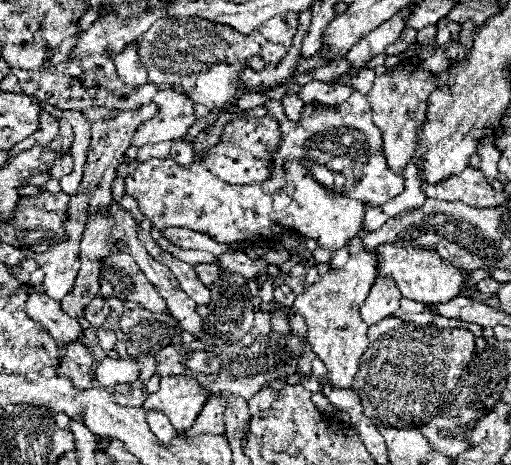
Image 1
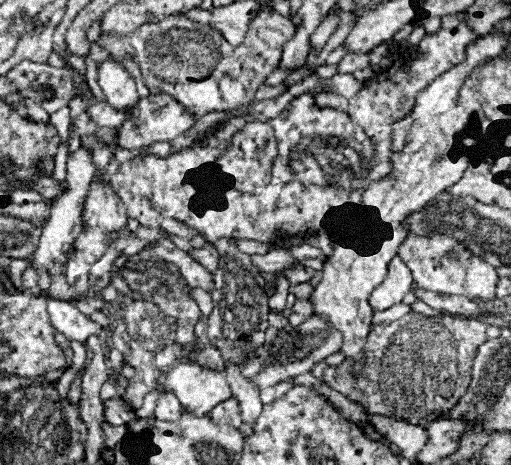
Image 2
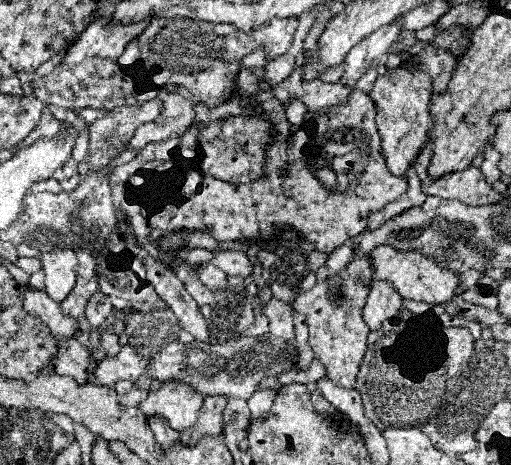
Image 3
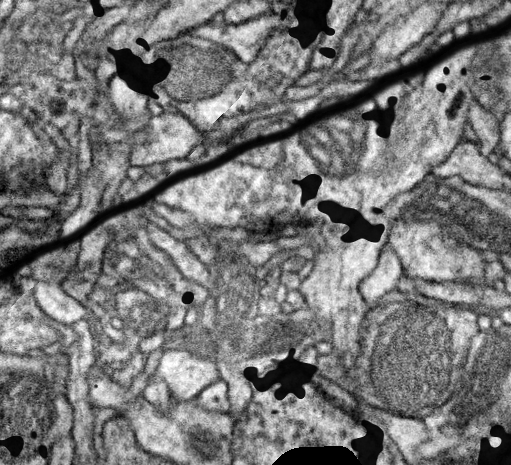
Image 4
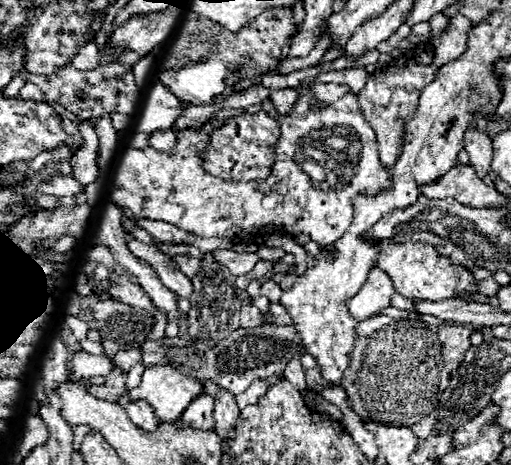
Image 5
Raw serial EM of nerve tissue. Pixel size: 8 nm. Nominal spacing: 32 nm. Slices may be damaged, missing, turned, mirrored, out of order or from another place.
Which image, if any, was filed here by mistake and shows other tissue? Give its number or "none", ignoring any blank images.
none

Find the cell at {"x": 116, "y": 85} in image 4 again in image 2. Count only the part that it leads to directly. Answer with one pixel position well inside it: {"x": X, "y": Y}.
{"x": 120, "y": 87}

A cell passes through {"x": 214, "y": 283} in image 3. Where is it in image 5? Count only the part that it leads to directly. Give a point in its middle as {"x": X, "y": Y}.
{"x": 190, "y": 265}

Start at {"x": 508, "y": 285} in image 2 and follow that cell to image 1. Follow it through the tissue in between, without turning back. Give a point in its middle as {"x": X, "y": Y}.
{"x": 490, "y": 287}

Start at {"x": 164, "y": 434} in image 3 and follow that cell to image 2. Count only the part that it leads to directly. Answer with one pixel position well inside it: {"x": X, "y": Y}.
{"x": 169, "y": 407}

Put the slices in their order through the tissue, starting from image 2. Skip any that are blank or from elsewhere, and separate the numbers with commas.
2, 4, 5, 1, 3

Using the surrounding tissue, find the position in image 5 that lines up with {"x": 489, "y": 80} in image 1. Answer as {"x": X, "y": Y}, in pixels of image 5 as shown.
{"x": 482, "y": 77}

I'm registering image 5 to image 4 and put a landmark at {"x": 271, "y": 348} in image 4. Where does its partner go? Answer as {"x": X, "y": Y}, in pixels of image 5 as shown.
{"x": 255, "y": 361}

